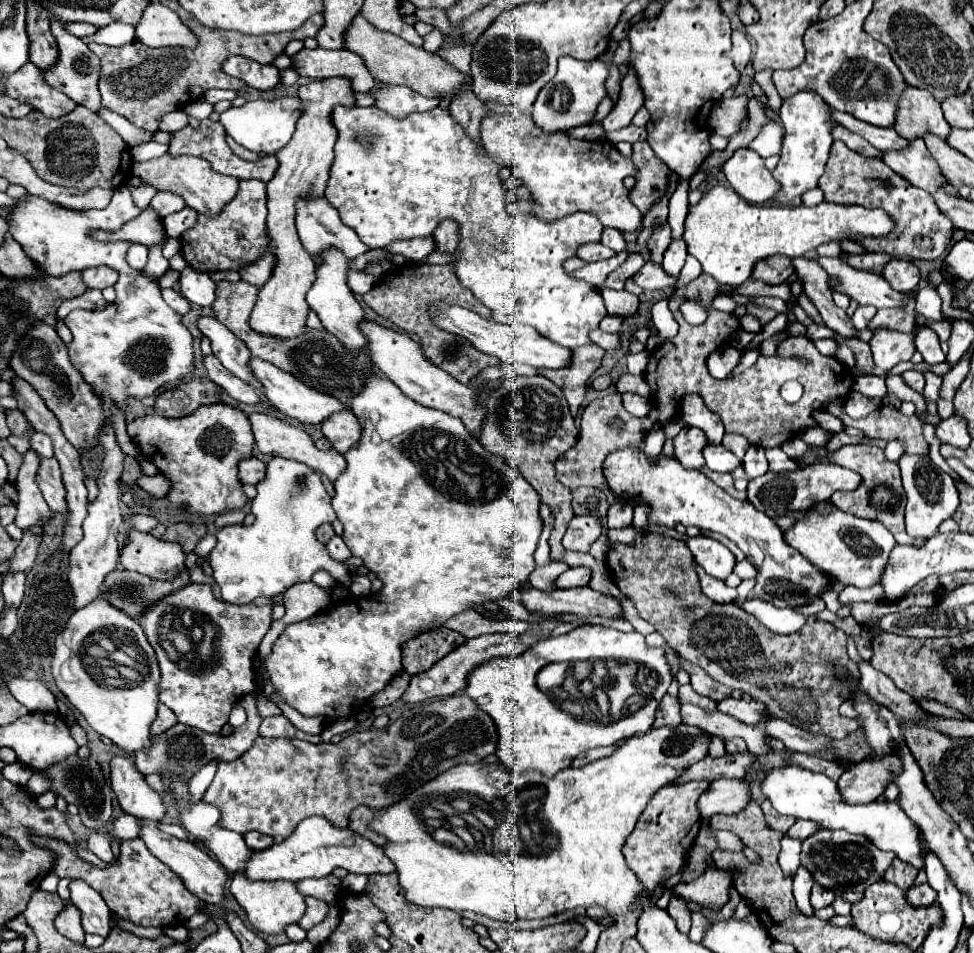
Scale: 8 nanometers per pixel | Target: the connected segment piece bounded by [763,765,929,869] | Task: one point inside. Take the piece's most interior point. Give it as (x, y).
(795, 791)

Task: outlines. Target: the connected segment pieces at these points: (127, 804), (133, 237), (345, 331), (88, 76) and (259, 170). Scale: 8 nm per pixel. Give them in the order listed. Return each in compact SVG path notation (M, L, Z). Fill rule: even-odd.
M119 755L111 763L111 787L125 813L139 819L161 821L165 817L165 803L135 769L135 763L127 755Z
M147 207L137 215L137 219L131 219L121 227L121 231L91 231L93 239L109 241L109 239L121 239L129 243L141 243L141 245L155 245L166 236L163 231L163 223L159 213L153 207Z
M329 249L323 253L321 257L321 265L317 267L317 279L313 283L313 287L307 293L307 303L311 305L311 309L317 313L317 317L321 319L323 327L335 335L347 351L351 351L353 357L357 357L359 353L367 351L367 337L361 333L359 323L363 321L363 309L359 305L359 301L355 299L355 295L351 293L351 289L347 287L347 269L363 269L369 263L369 259L365 259L365 255L357 257L355 263L349 263L347 257L337 251L337 249Z
M51 19L51 31L57 39L57 45L59 45L59 63L53 69L43 73L45 81L51 87L63 91L67 97L71 97L77 105L83 105L89 111L99 113L103 109L103 103L101 103L101 95L99 95L99 89L97 89L97 79L99 79L99 59L97 59L97 55L93 55L93 51L89 51L89 47L81 39L67 33L63 29L61 21Z
M203 119L199 129L193 129L191 125L173 133L173 139L169 143L169 153L171 155L195 155L195 157L203 157L207 159L215 171L219 171L221 175L233 175L237 179L259 179L263 183L271 181L277 167L279 167L279 161L275 155L265 155L257 161L243 161L239 159L237 155L233 155L233 151L229 149L229 145L225 143L225 129L217 123L217 121L211 121L211 119Z

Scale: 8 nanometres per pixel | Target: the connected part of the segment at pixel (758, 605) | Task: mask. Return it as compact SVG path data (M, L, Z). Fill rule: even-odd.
M761 599L747 601L747 603L743 603L743 607L747 613L755 615L765 627L769 627L771 631L777 631L777 633L793 633L801 625L805 625L805 615L801 615L797 609L791 609L791 607L779 609Z

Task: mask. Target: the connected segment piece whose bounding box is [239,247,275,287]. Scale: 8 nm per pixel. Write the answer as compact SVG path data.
M267 247L267 251L255 263L249 263L249 267L245 267L239 275L245 283L261 287L273 275L273 267L275 267L275 255L273 255L273 249Z

